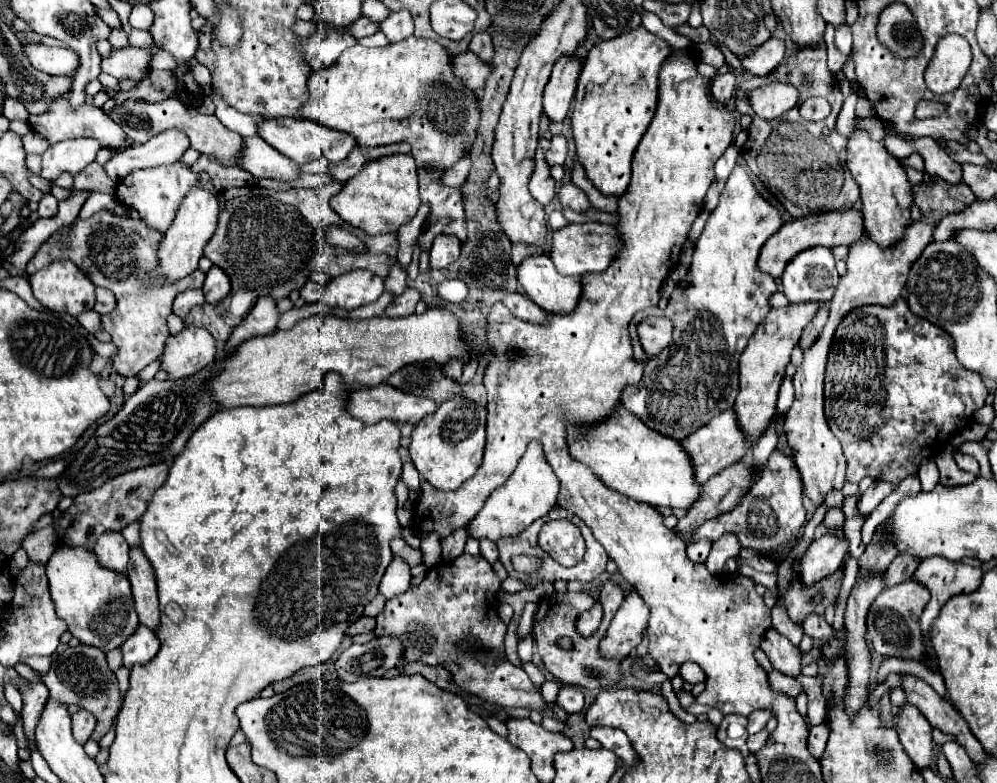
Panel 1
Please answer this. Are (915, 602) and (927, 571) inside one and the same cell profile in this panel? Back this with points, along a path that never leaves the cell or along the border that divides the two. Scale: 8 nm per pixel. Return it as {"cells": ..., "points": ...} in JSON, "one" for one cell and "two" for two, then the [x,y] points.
{"cells":"two","points":[[912,578],[917,583],[923,585],[925,589],[928,589],[931,594],[931,599],[925,607],[919,622],[923,633],[923,641]]}

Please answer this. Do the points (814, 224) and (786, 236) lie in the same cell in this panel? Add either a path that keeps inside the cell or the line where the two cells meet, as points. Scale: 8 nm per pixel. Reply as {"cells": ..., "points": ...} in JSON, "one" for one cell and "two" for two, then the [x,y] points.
{"cells":"one","points":[[801,234]]}

